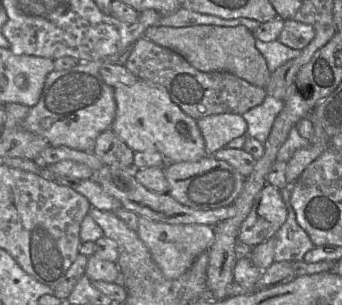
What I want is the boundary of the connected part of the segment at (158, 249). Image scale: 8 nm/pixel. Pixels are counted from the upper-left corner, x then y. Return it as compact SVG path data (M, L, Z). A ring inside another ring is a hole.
M140 216L136 233L162 274L170 280L177 279L189 270L197 257L207 251L214 242L212 226L202 224L168 224Z

